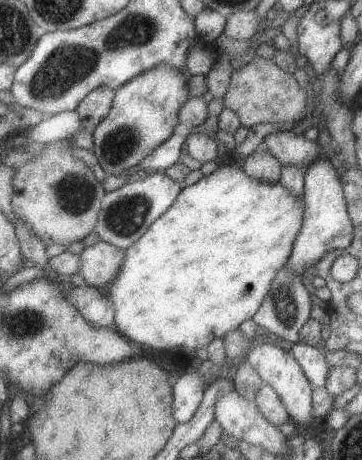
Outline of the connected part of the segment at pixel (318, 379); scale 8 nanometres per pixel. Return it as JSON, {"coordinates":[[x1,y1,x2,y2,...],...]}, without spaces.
{"coordinates":[[298,342,291,346,289,352,298,362,304,378,308,380,312,389,324,387,329,368,321,346]]}

